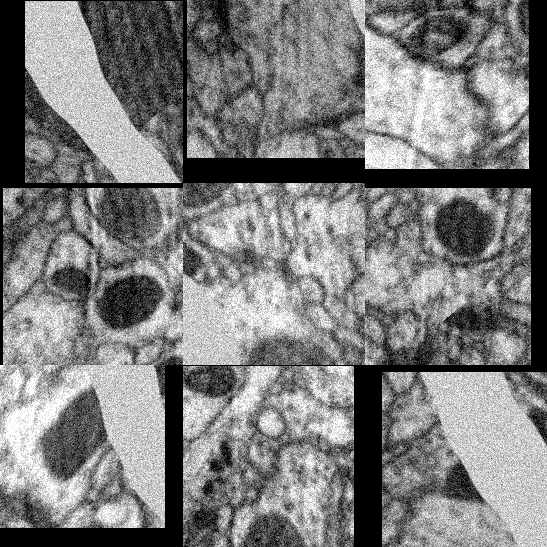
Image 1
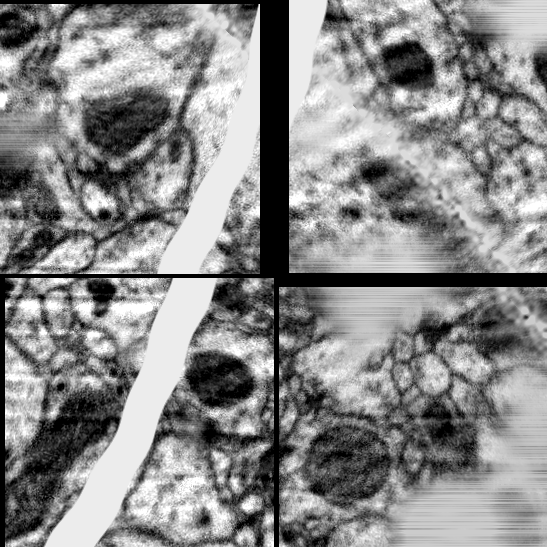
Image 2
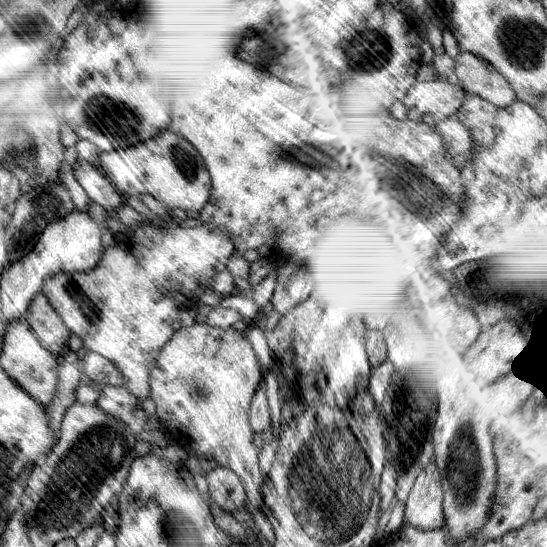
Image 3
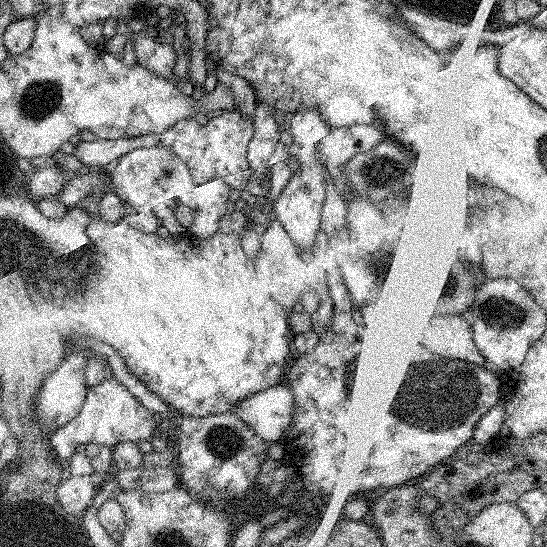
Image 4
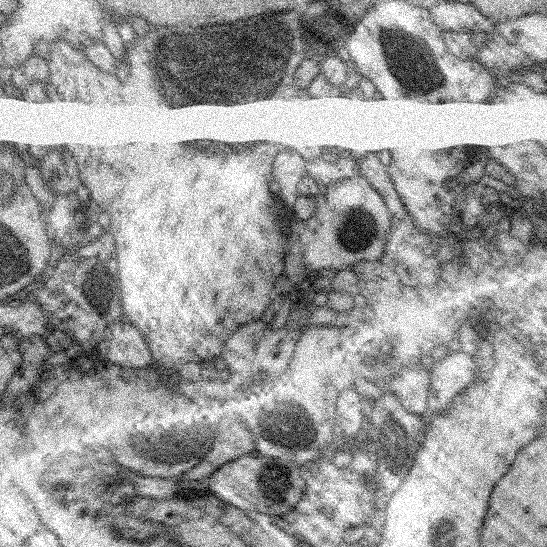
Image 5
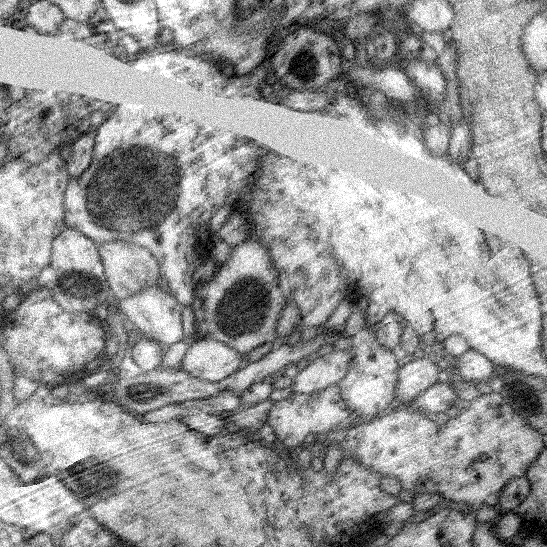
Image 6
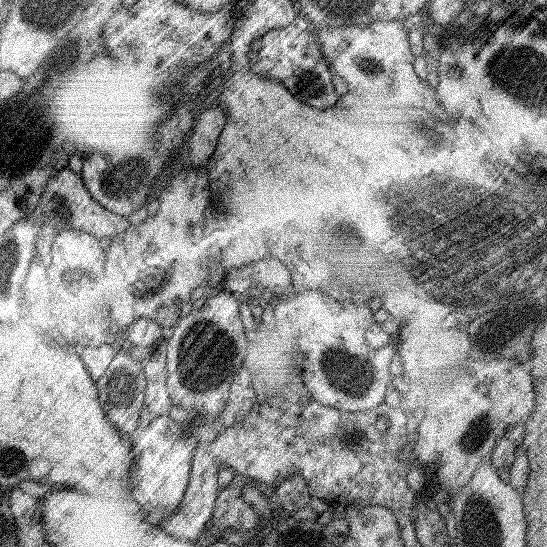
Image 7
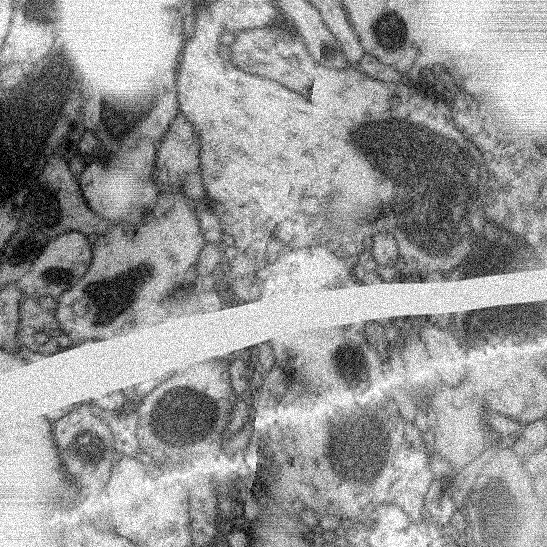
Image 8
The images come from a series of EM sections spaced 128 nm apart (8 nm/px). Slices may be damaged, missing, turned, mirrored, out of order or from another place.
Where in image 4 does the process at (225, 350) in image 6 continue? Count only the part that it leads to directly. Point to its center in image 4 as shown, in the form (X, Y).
(300, 208)

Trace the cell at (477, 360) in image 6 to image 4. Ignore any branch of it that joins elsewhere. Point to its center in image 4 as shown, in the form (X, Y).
(47, 182)

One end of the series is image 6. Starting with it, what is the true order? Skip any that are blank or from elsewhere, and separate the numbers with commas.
6, 4, 5, 1, 7, 8, 2, 3

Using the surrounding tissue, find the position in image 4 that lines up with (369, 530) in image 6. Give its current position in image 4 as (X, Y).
(144, 30)

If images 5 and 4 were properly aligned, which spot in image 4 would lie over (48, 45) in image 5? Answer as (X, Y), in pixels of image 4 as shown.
(80, 431)

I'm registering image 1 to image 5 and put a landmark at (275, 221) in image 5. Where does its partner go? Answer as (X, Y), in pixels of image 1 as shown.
(318, 114)

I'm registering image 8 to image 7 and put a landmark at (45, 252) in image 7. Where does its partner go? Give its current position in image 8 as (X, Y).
(25, 252)

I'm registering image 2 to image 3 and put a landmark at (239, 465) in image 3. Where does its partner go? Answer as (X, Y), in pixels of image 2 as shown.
(253, 439)

